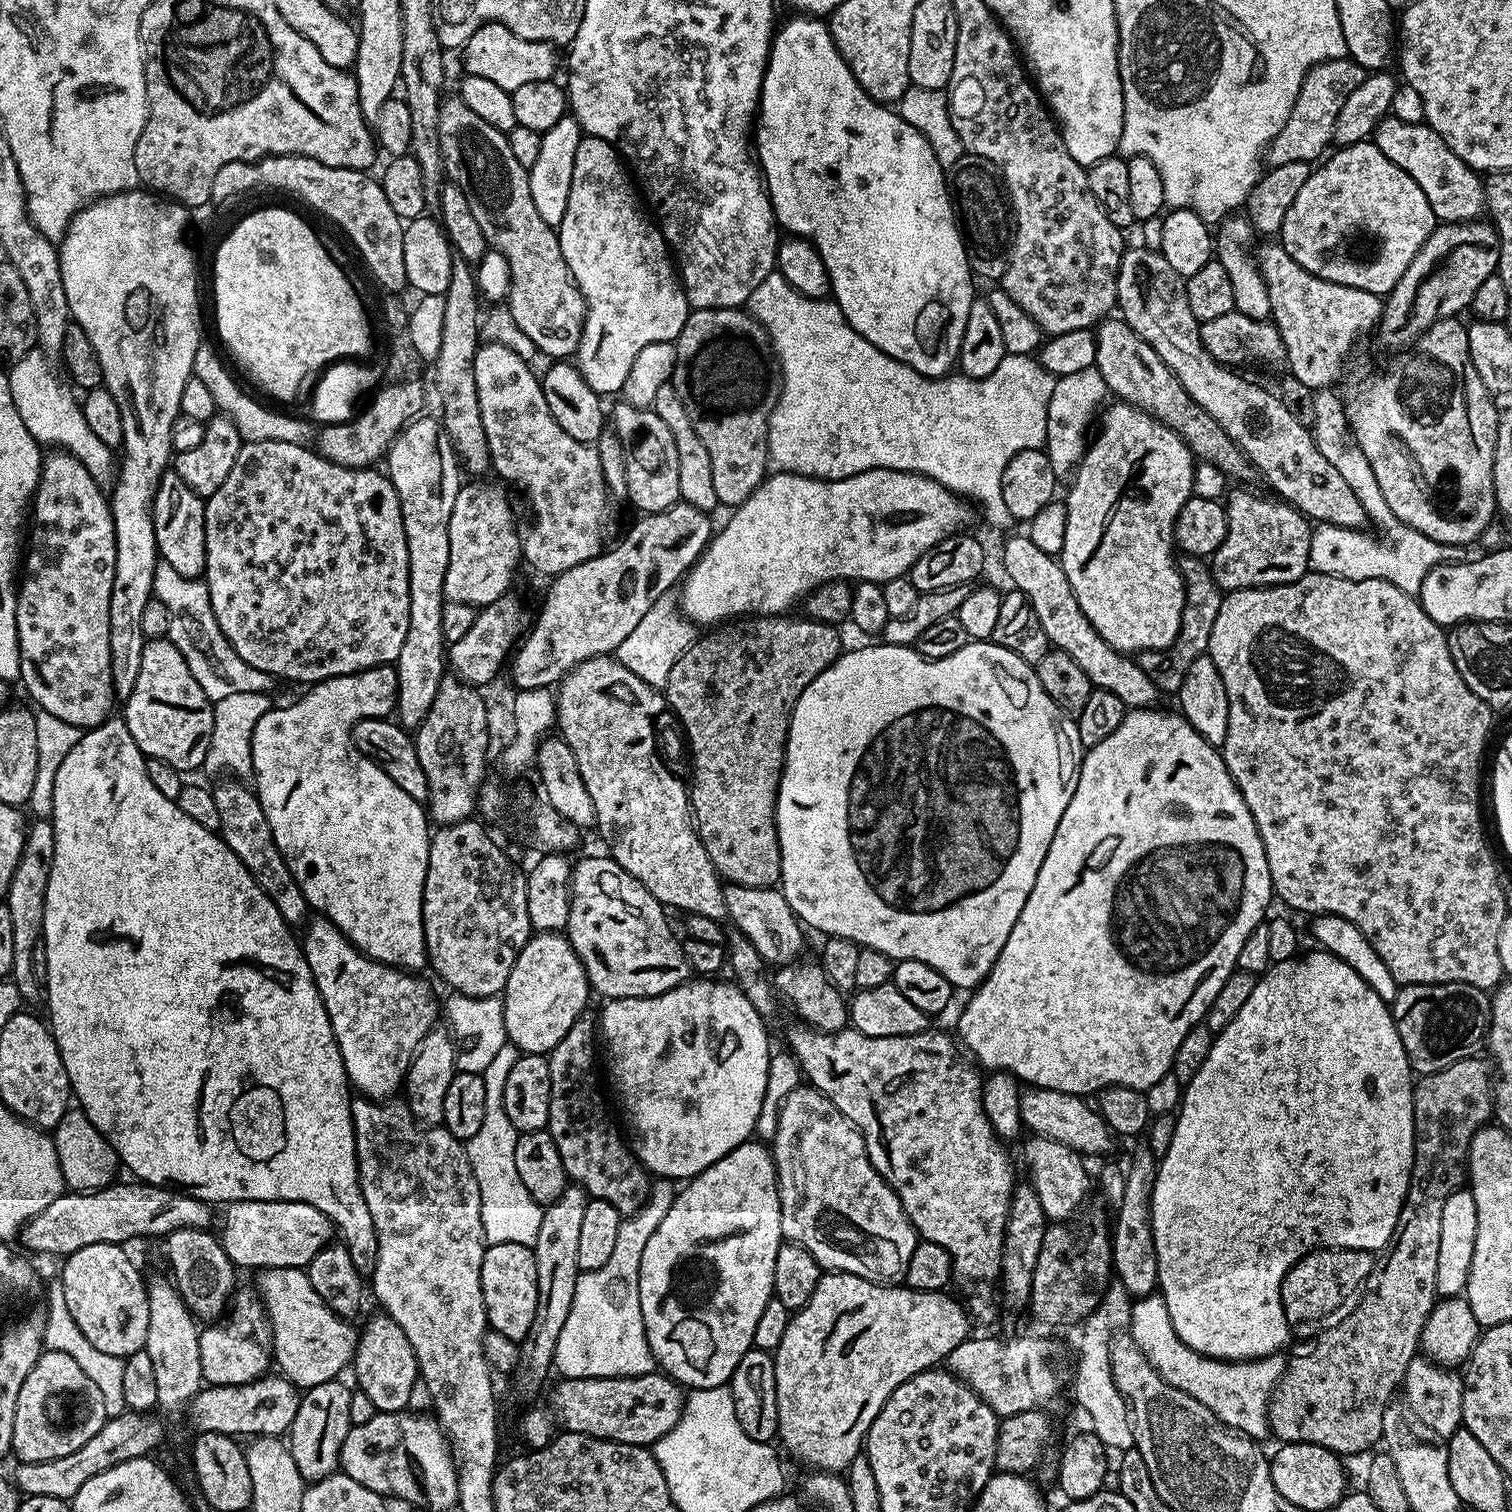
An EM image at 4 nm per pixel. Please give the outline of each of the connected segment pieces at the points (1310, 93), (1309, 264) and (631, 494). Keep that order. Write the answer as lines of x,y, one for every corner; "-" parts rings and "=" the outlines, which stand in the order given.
1350,58
1327,60
1312,67
1302,82
1292,119
1288,120
1267,149
1267,163
1275,166
1286,162
1319,161
1329,151
1328,144
1333,143
1334,124
1338,122
1338,112
1342,110
1342,104
1346,102
1346,98
1350,98
1350,93
1355,88
1362,86
1365,75
1366,69
=
1375,142
1346,144
1335,150
1316,166
1321,168
1309,171
1286,222
1282,222
1279,243
1310,274
1387,297
1438,227
1438,221
1418,182
1390,162
=
620,402
616,409
611,409
610,424
615,429
618,439
621,440
625,456
627,499
637,508
637,513
647,514
661,512
674,506
680,500
678,490
678,449
674,447
674,434
670,434
666,422
658,418
658,414
651,407
639,408
627,402

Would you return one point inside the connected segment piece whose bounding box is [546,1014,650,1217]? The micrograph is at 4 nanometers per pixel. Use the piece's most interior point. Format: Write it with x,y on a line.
594,1156

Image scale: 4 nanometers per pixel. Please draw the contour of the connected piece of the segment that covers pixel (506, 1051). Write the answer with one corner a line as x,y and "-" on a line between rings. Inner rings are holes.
507,1043
502,1046
502,1050
498,1050
490,1066
486,1066
482,1074
486,1082
486,1115
482,1117
478,1134
466,1142
470,1166
474,1170
474,1178
478,1178
478,1190
482,1198
482,1230
488,1244
514,1242
531,1246
538,1238
544,1217
544,1208
530,1198
530,1190
526,1190
526,1186
522,1186
522,1178
518,1178
518,1166
514,1162
518,1133
514,1122
506,1118
506,1110
502,1106
506,1078
521,1055
519,1048

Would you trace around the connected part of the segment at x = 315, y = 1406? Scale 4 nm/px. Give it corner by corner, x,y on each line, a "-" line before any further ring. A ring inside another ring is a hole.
335,1379
307,1389
301,1395
298,1414
294,1414
292,1427
286,1433
286,1443
292,1449
294,1466
298,1466
298,1474
302,1474
306,1482
321,1480
339,1469
342,1442
346,1442
346,1434
353,1427
350,1420
353,1389
340,1383
339,1379

